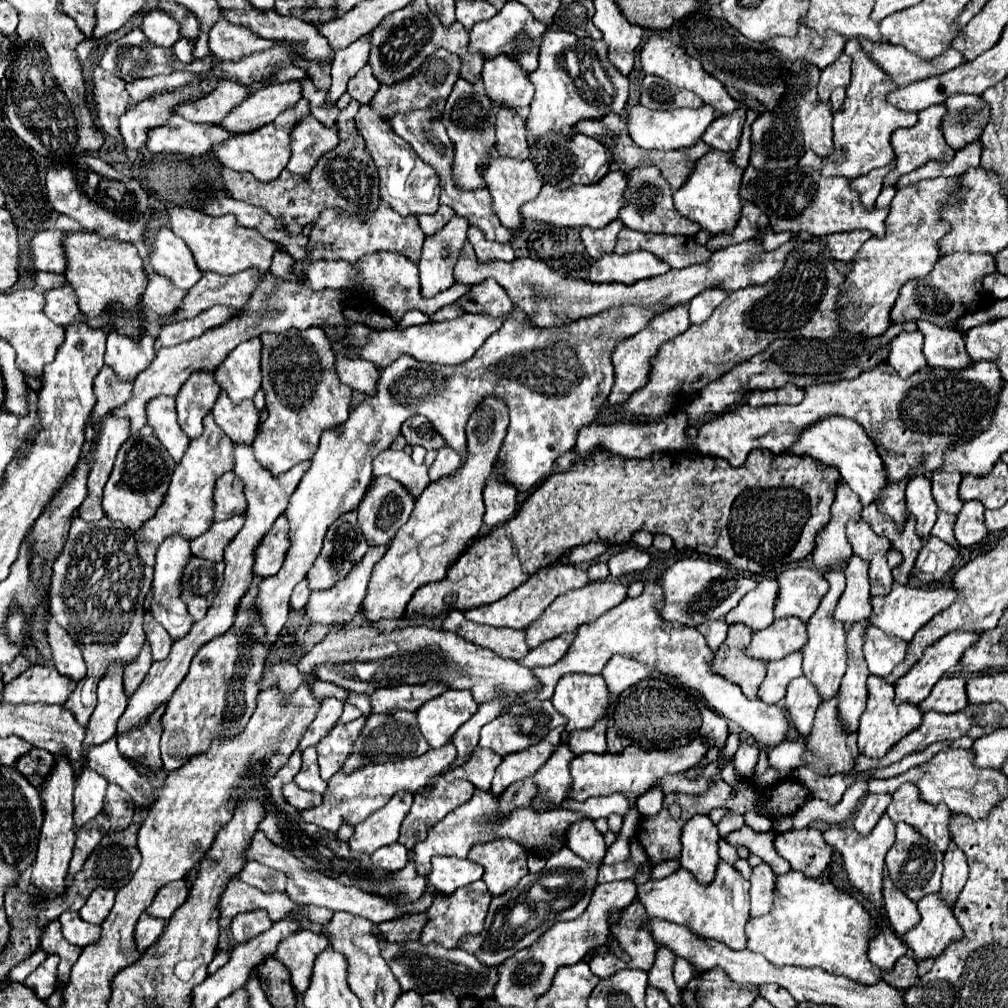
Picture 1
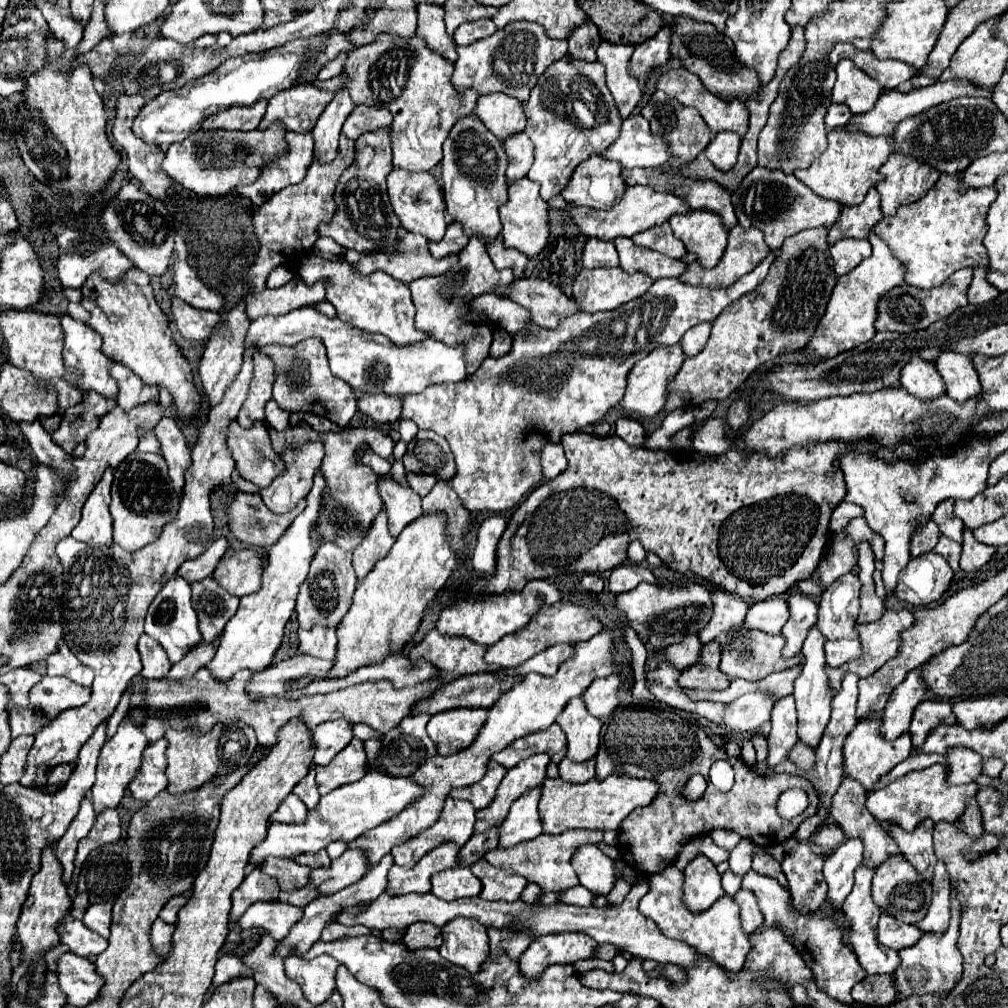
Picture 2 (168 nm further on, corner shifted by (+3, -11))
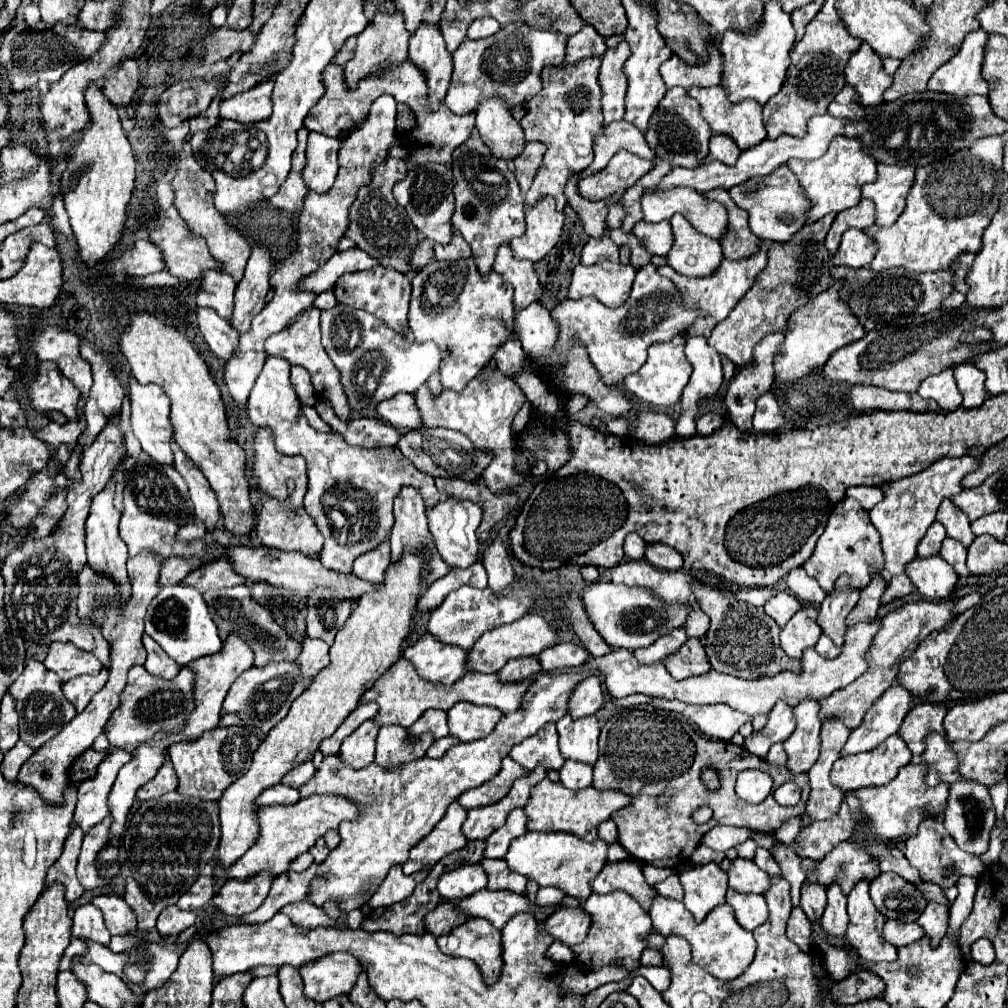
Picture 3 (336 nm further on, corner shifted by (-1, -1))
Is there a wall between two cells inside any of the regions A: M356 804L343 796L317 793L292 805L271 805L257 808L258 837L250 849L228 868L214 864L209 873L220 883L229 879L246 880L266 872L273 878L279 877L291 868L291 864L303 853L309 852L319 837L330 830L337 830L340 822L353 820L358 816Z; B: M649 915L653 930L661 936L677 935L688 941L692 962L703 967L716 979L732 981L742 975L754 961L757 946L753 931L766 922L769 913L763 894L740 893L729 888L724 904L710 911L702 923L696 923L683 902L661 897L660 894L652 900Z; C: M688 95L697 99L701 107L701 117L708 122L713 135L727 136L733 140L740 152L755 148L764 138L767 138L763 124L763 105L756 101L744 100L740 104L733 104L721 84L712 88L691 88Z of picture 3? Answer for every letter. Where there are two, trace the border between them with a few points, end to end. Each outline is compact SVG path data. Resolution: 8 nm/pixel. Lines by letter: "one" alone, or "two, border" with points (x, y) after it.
A: one
B: two, border (725, 902), (731, 907), (735, 919), (752, 932)
C: one

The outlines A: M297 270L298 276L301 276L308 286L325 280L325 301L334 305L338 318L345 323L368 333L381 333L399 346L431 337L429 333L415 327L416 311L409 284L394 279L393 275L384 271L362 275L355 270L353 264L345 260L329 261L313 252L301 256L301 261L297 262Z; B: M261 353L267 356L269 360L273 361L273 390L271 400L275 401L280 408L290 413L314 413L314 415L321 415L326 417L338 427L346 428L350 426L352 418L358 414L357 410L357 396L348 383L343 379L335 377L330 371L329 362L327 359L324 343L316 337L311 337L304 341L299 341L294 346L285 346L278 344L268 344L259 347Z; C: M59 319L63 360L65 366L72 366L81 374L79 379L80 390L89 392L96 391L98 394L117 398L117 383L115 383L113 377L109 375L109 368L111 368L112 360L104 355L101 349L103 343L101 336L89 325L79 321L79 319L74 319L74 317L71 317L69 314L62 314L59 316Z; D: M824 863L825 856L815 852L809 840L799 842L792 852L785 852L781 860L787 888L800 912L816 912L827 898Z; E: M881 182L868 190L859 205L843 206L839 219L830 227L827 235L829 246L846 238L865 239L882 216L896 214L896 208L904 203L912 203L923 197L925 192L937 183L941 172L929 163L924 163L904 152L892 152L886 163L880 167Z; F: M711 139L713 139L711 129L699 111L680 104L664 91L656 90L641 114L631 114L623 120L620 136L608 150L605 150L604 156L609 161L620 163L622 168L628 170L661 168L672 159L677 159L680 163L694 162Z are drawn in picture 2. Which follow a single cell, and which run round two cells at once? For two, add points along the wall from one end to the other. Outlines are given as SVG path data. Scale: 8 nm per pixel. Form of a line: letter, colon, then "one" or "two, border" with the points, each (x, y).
A: one
B: one
C: one
D: one
E: two, border (875, 186), (879, 197), (879, 207), (883, 215)
F: two, border (640, 114), (649, 123), (652, 131), (657, 132), (667, 140), (673, 158)

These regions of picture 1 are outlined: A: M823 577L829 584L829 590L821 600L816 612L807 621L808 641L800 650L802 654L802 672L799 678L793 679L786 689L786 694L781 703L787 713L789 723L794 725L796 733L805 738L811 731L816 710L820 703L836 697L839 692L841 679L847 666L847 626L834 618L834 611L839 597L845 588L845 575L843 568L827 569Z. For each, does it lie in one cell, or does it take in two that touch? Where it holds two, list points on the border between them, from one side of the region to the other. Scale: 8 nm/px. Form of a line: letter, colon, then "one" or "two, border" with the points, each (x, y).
A: two, border (801, 675), (814, 686), (820, 702)

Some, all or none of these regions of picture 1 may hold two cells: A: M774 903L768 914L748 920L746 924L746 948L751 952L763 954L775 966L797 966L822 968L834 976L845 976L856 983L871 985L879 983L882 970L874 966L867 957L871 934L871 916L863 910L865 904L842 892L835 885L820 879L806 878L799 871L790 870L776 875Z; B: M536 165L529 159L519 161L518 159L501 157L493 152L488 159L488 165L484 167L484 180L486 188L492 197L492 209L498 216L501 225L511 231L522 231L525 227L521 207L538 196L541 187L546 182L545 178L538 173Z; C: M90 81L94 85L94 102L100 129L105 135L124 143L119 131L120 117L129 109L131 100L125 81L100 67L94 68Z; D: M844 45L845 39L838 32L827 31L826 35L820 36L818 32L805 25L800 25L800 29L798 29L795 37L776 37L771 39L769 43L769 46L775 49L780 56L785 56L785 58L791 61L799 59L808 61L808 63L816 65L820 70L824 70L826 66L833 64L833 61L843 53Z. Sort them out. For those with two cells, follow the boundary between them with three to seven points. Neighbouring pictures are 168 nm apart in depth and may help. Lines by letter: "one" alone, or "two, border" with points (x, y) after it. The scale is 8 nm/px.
A: one
B: one
C: one
D: one

